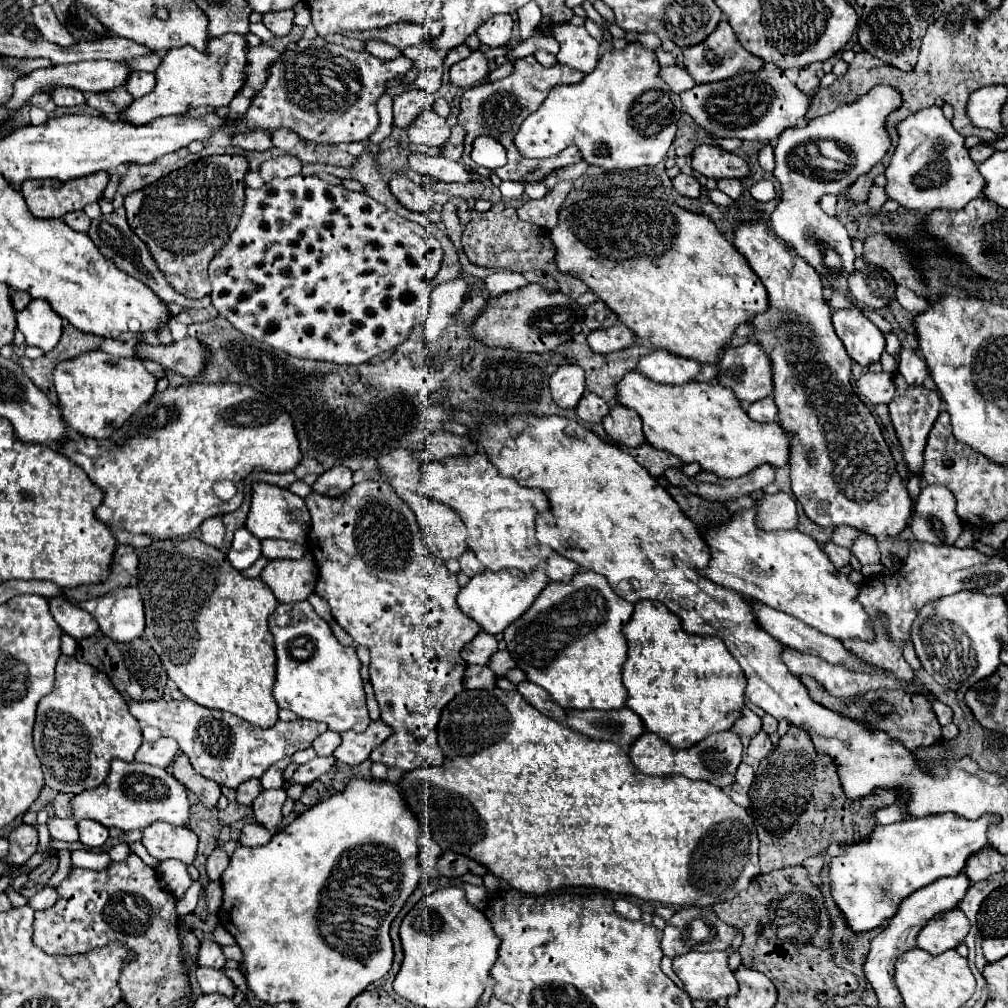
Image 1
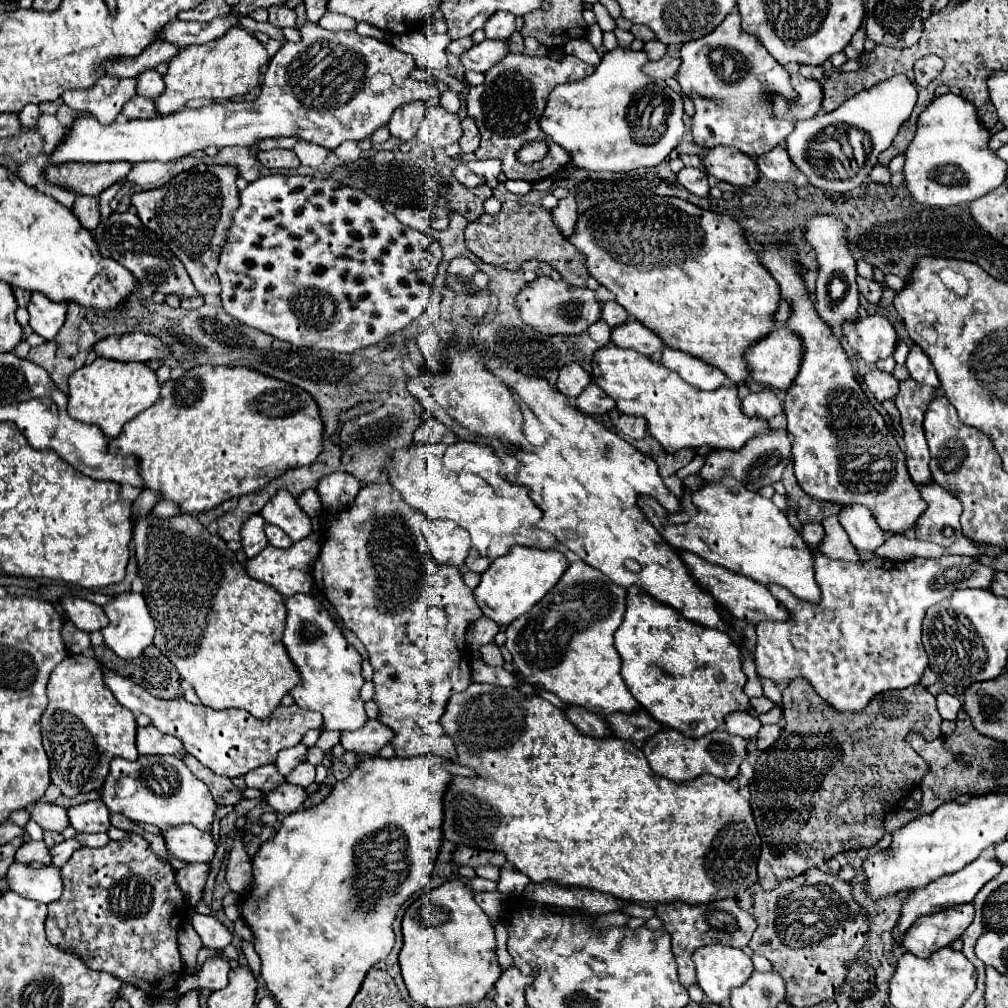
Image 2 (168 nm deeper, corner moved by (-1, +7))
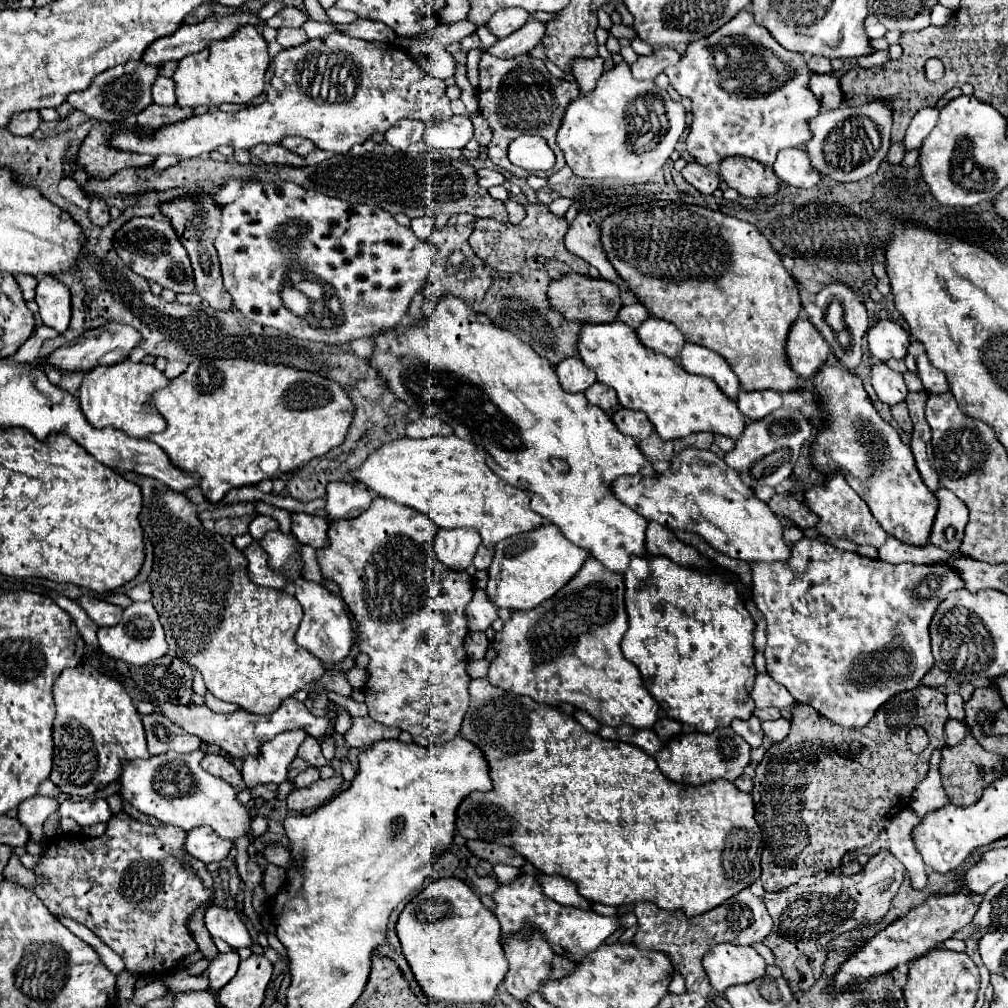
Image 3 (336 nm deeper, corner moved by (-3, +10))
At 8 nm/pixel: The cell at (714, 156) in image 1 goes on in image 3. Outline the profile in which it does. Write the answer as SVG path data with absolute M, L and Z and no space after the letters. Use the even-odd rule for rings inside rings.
M729 157L729 161L721 161L719 167L723 181L745 197L767 197L781 187L773 167L749 161L747 157Z

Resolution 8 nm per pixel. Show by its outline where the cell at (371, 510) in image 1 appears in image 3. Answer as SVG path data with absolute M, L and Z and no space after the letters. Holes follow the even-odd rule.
M375 497L373 505L361 513L355 519L345 519L345 521L333 521L329 525L329 547L319 549L317 551L317 561L321 565L321 573L327 579L333 579L339 587L341 587L341 597L347 603L349 611L353 613L353 617L357 619L357 645L359 651L369 655L369 665L367 665L367 673L369 679L363 687L365 693L365 703L369 707L369 717L375 719L377 723L383 723L387 727L399 727L403 731L409 731L413 735L413 741L419 745L433 745L433 743L445 743L449 739L453 739L459 733L463 715L467 713L469 707L469 681L471 677L467 675L467 653L463 649L463 639L467 635L467 617L465 617L465 605L471 601L471 577L467 573L467 589L451 589L451 597L437 597L443 595L443 589L437 589L439 583L447 581L453 573L449 569L445 569L445 565L441 565L441 561L437 561L435 551L433 551L433 537L437 533L437 525L433 525L433 521L429 521L429 517L425 517L423 513L417 513L415 509L409 509L405 505L397 505L389 499L383 497Z

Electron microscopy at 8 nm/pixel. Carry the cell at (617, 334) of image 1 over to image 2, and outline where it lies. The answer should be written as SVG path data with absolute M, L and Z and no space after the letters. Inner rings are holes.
M627 320L625 324L613 328L611 342L617 344L619 348L631 348L645 356L663 350L663 342L659 340L659 336L635 320Z

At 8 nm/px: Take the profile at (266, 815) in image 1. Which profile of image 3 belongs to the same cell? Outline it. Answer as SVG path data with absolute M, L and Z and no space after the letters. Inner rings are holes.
M335 775L329 779L319 779L305 789L293 789L291 795L287 797L287 807L293 811L317 809L337 795L341 783L343 783L343 777Z

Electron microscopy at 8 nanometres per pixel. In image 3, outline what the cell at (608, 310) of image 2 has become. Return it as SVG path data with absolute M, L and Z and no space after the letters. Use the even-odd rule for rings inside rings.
M633 303L633 305L625 305L621 311L619 311L619 319L623 323L627 323L629 327L637 329L645 319L649 319L649 311L645 309L643 303Z

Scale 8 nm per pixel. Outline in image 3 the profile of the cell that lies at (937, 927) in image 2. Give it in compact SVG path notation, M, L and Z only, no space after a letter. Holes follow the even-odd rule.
M933 893L933 895L929 895L921 905L913 907L907 915L899 917L889 927L879 931L875 937L865 941L865 945L859 949L859 953L853 953L835 973L833 983L831 983L833 991L853 987L869 977L889 973L891 969L895 969L901 963L909 963L913 959L919 959L927 951L935 949L935 945L953 937L953 933L957 929L971 923L981 901L983 901L983 895L979 895L979 893L953 893L953 895Z

